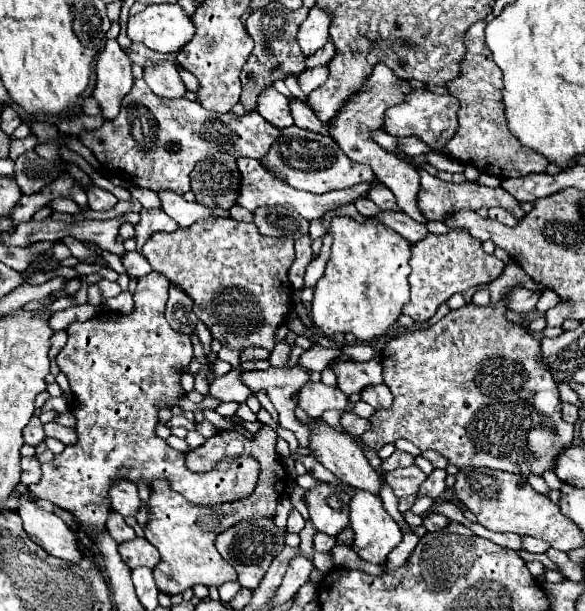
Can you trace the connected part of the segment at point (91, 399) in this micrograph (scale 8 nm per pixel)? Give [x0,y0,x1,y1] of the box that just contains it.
[28,273,260,537]

